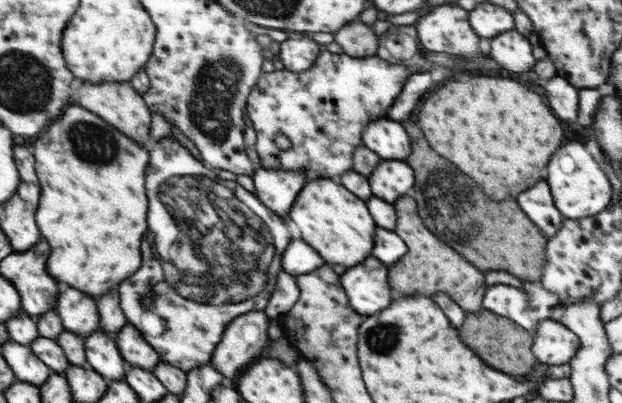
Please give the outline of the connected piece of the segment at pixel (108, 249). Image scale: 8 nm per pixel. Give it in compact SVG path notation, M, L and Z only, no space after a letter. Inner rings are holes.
M80 104L58 120L33 146L37 170L45 182L45 198L37 218L53 246L49 260L53 276L99 298L143 266L143 238L149 232L151 210L147 166L152 162L152 151Z

